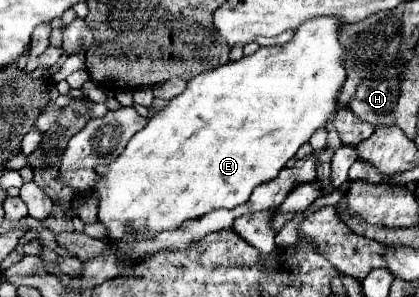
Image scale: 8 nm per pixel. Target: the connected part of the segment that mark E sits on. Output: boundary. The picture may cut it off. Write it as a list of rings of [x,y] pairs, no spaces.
[[[338,16],[316,18],[302,24],[284,46],[260,46],[252,56],[194,76],[182,94],[172,98],[132,136],[112,164],[98,168],[102,184],[94,188],[94,194],[100,202],[98,218],[106,226],[108,236],[120,240],[126,226],[132,230],[148,228],[152,234],[174,230],[182,222],[206,212],[244,204],[258,184],[276,178],[296,150],[318,128],[324,128],[328,118],[338,110],[338,96],[346,82],[348,52],[340,40],[342,28],[344,22]]]

